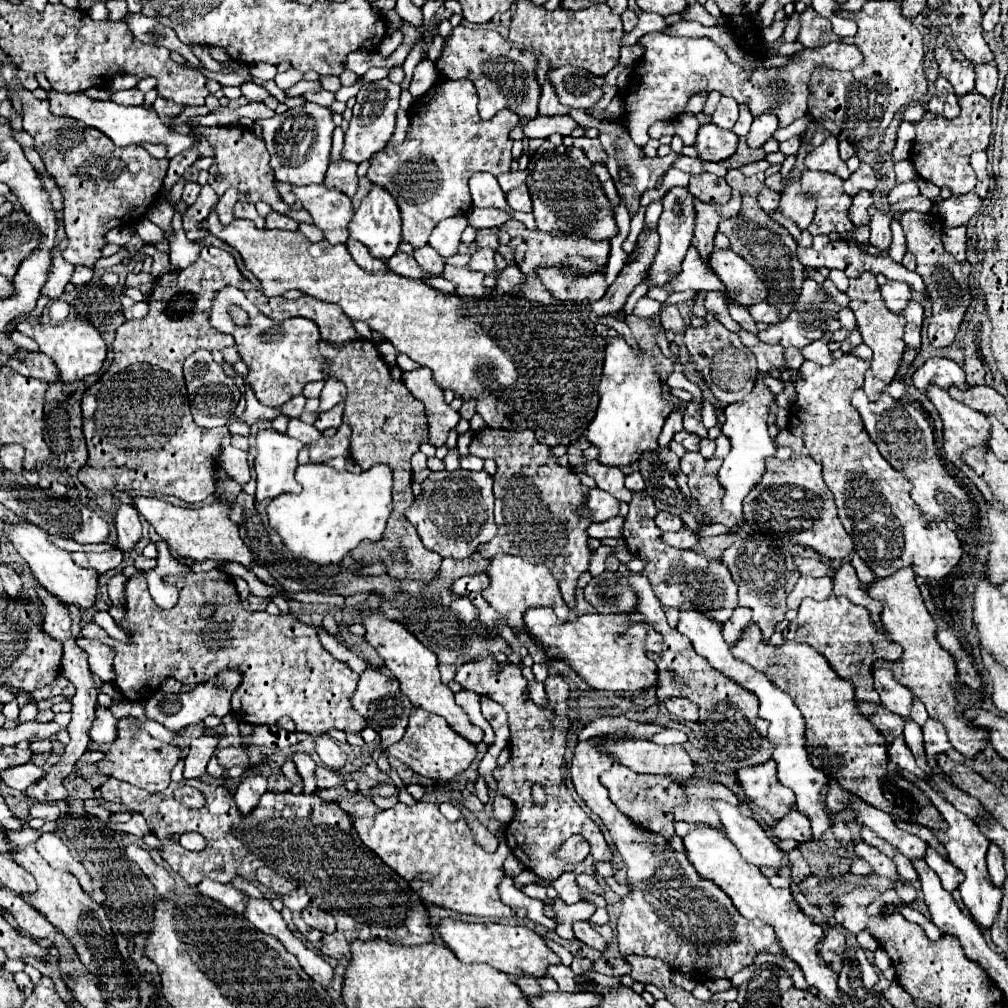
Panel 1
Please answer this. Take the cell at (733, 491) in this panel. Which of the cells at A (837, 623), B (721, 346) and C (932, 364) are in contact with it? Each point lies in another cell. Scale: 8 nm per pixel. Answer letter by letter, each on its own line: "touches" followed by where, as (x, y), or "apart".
A: apart
B: touches (740, 400)
C: apart

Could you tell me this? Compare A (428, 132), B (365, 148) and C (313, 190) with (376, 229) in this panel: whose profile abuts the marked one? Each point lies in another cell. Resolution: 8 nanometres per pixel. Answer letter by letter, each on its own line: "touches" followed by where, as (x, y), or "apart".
A: touches (396, 202)
B: apart
C: touches (348, 224)

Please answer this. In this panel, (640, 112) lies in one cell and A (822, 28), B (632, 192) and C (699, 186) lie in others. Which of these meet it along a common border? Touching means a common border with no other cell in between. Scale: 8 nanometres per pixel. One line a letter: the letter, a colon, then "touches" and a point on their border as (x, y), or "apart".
A: touches (829, 41)
B: touches (629, 134)
C: apart

